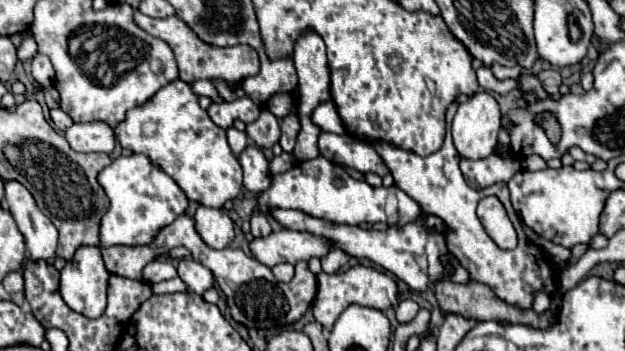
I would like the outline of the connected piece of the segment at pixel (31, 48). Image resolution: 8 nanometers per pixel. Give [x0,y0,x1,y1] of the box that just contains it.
[17,34,37,62]

